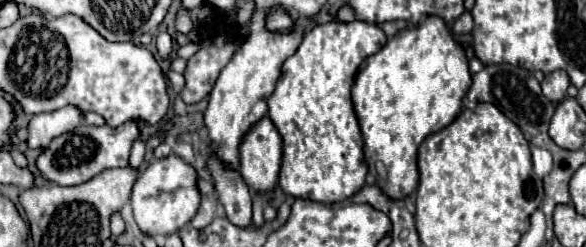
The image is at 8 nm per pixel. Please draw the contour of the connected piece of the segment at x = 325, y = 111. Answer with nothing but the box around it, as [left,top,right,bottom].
[269,22,387,204]

